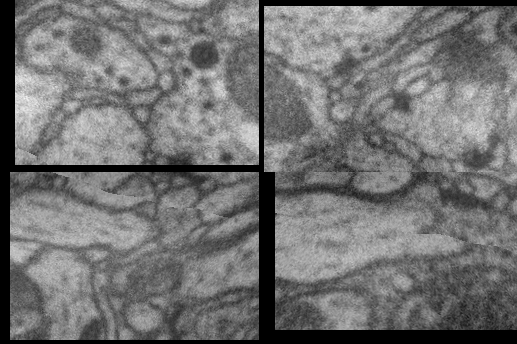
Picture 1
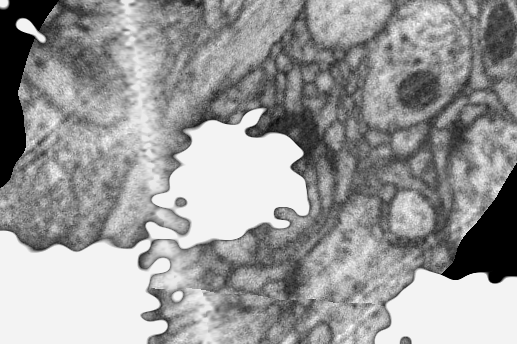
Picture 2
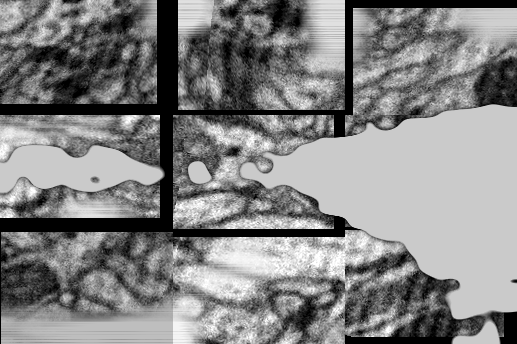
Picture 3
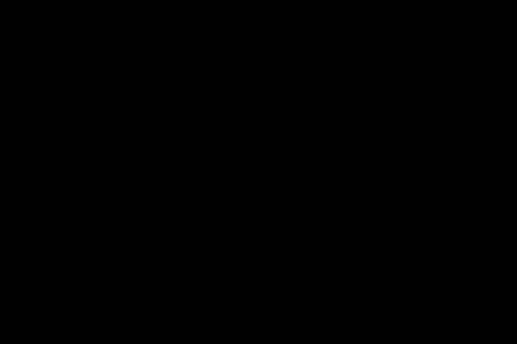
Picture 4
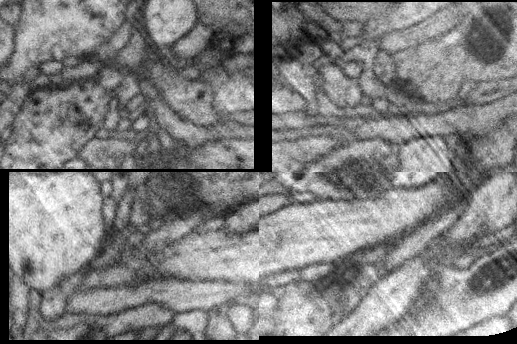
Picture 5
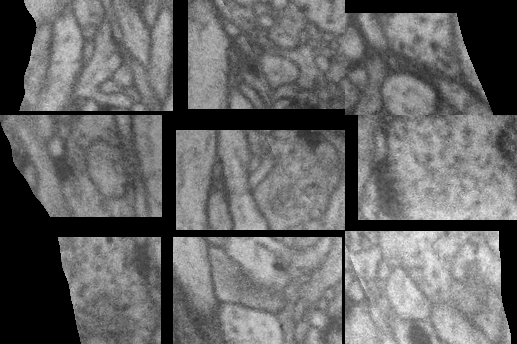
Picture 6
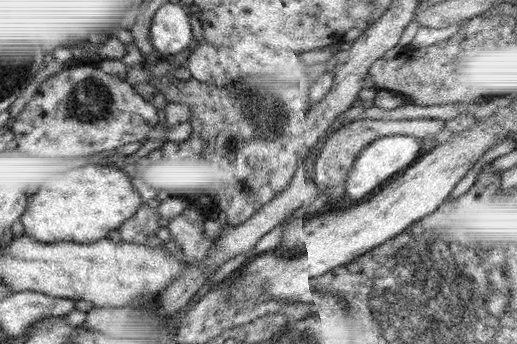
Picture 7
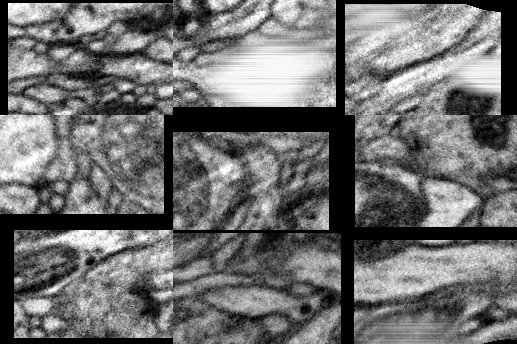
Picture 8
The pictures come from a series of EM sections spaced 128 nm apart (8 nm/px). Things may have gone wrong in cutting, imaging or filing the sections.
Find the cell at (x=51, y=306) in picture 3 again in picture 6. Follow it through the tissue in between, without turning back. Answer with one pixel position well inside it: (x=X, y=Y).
(x=106, y=60)

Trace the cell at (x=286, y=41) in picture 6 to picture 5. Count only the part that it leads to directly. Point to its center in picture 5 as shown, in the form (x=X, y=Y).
(x=106, y=155)

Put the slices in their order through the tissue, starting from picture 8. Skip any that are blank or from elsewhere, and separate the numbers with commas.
8, 3, 5, 6, 2, 7, 1

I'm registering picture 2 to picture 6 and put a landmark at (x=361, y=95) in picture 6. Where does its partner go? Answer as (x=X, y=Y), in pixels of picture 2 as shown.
(x=376, y=187)

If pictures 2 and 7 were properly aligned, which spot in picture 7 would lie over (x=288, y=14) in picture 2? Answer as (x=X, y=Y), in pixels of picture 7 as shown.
(x=117, y=247)

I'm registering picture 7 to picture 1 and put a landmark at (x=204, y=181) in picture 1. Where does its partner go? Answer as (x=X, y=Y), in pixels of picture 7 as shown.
(x=212, y=223)

